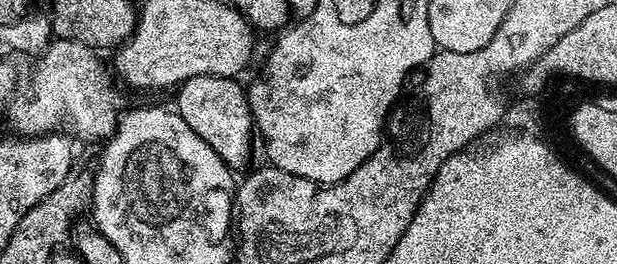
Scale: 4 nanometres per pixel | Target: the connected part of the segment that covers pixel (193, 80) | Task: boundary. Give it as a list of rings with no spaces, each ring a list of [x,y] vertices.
[[[200,75],[190,77],[187,81],[177,86],[178,105],[176,112],[216,155],[232,171],[245,170],[250,161],[250,148],[256,141],[256,126],[254,116],[250,110],[250,98],[247,90],[238,86],[239,82],[232,77],[213,77],[212,75]]]

